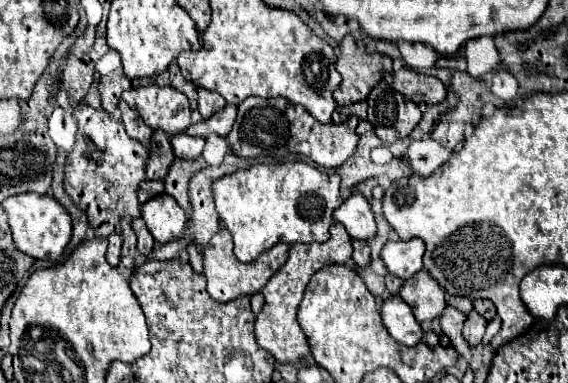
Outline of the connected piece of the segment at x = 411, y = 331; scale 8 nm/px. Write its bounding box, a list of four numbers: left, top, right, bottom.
[381,295,423,347]

